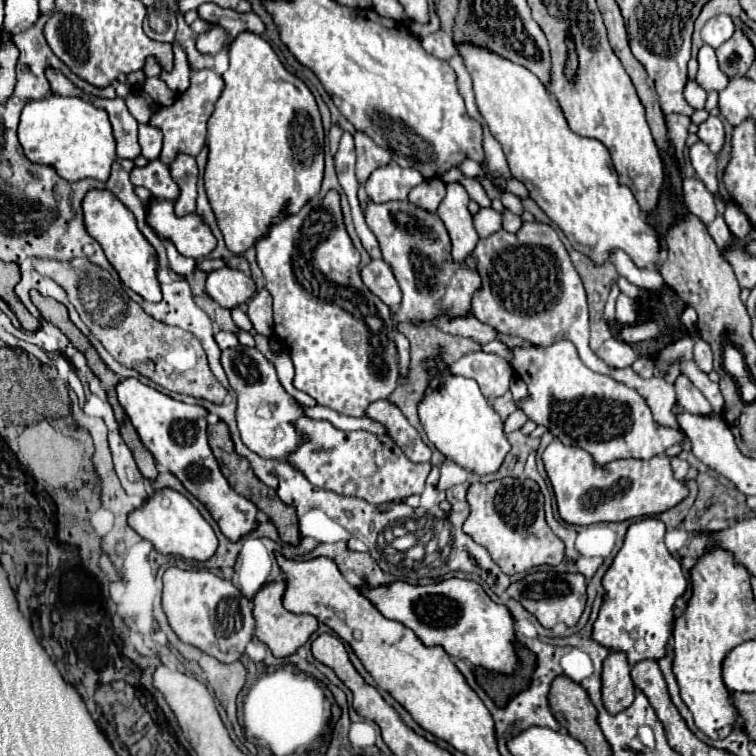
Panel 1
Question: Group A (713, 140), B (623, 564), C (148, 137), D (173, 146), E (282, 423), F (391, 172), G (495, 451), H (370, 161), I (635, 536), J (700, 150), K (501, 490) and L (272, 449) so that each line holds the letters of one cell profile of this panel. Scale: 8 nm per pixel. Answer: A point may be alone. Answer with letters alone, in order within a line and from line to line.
A
B I
C
D
E L
F
G
H
J
K

